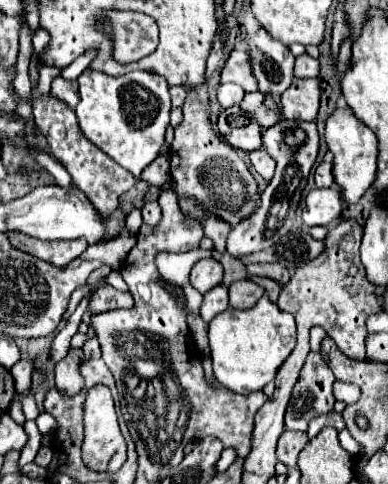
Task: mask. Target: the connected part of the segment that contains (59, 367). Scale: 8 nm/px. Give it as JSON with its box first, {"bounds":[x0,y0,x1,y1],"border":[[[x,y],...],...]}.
{"bounds":[55,349,83,395],"border":[[[69,349],[69,355],[55,365],[55,385],[61,393],[75,395],[83,387],[83,379],[79,375],[79,363],[83,361],[81,349]]]}

